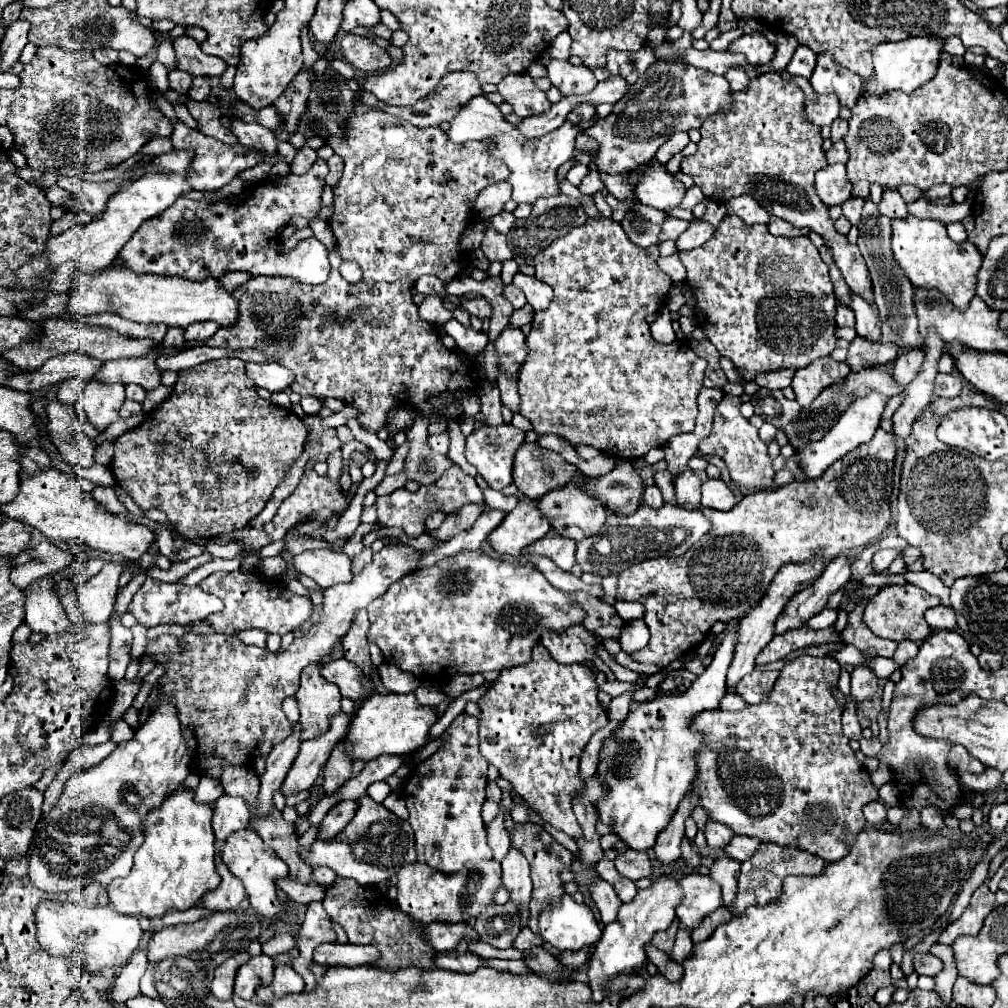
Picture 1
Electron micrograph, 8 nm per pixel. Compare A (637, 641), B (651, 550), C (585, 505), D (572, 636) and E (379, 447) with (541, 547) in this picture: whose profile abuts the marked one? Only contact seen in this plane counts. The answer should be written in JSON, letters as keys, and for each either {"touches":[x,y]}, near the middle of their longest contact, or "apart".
{"A":"apart","B":{"touches":[575,553]},"C":{"touches":[563,536]},"D":"apart","E":"apart"}

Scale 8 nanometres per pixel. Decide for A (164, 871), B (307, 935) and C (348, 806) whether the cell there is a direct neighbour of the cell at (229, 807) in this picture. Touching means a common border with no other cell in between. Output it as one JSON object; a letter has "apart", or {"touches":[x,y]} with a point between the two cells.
{"A":{"touches":[211,825]},"B":"apart","C":"apart"}

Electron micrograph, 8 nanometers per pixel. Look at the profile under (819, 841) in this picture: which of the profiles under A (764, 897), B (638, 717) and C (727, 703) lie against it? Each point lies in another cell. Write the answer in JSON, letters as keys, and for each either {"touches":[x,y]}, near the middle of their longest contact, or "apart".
{"A":{"touches":[798,848]},"B":{"touches":[699,746]},"C":{"touches":[734,711]}}

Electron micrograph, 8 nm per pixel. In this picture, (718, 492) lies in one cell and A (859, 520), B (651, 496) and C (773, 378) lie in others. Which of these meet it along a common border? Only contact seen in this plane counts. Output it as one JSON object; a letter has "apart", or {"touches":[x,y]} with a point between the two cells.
{"A":{"touches":[720,510]},"B":"apart","C":"apart"}

